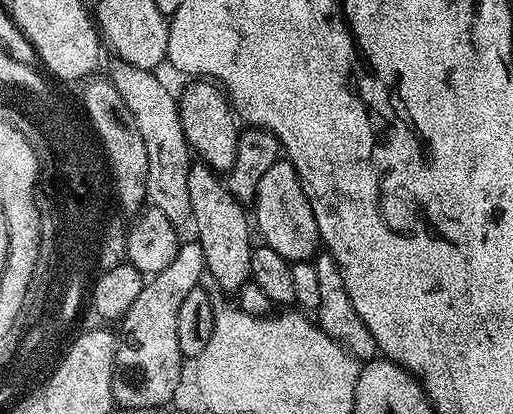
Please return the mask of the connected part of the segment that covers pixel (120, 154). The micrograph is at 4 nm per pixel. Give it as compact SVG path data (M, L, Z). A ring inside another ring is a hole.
M102 76L92 77L84 83L83 106L92 131L101 140L103 156L108 166L112 187L118 195L118 209L129 216L138 215L146 203L147 182L149 172L149 156L145 142L142 141L141 130L133 112L126 105L124 98L111 84L110 79Z

